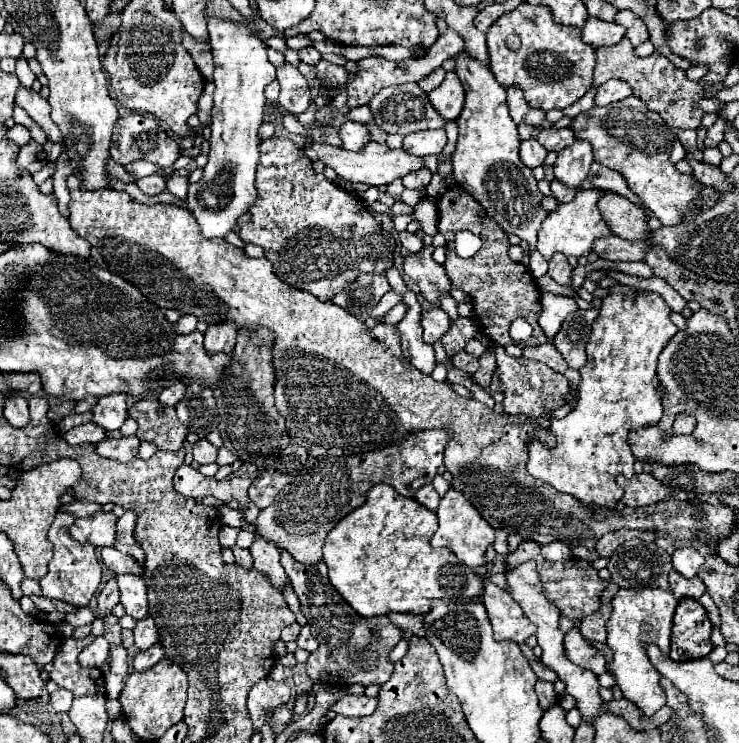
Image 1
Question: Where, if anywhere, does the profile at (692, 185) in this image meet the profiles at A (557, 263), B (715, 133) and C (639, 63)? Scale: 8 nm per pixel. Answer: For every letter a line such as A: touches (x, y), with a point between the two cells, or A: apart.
A: apart
B: apart
C: touches (654, 111)

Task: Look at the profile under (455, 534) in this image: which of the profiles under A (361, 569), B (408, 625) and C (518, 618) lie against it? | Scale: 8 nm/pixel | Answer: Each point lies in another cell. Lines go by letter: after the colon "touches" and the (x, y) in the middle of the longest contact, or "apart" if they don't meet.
A: touches (446, 548)
B: apart
C: apart

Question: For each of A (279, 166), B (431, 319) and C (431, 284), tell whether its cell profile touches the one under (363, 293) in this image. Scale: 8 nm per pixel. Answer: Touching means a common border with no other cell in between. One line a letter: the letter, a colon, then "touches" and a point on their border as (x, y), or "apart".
A: touches (356, 279)
B: apart
C: apart

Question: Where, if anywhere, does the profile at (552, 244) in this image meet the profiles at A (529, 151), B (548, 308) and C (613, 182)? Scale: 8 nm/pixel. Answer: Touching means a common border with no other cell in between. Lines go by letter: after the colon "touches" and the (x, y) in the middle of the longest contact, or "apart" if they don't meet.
A: apart
B: apart
C: touches (592, 186)

